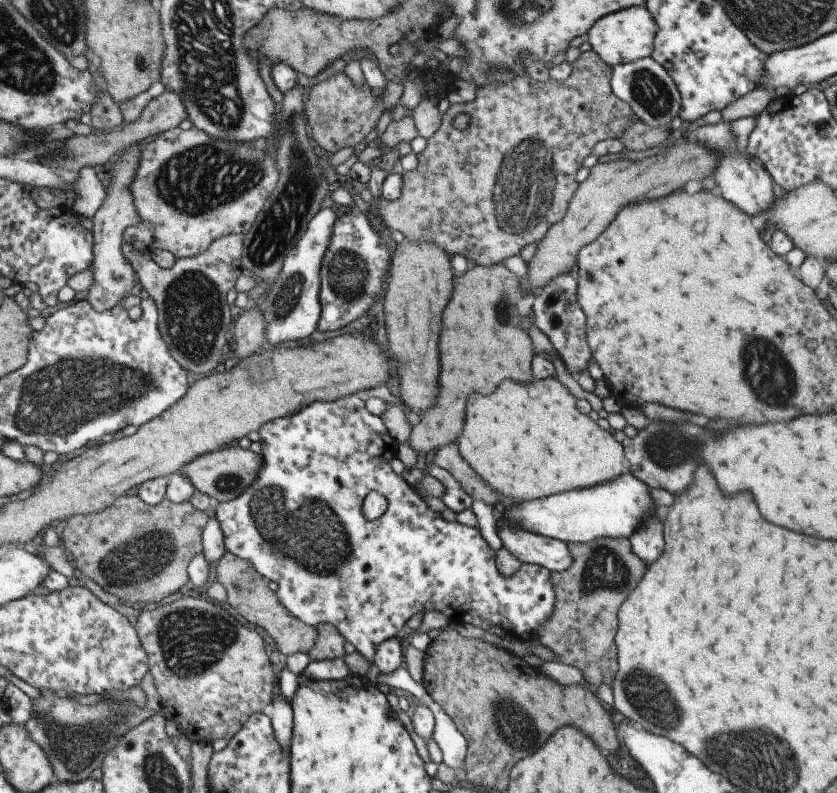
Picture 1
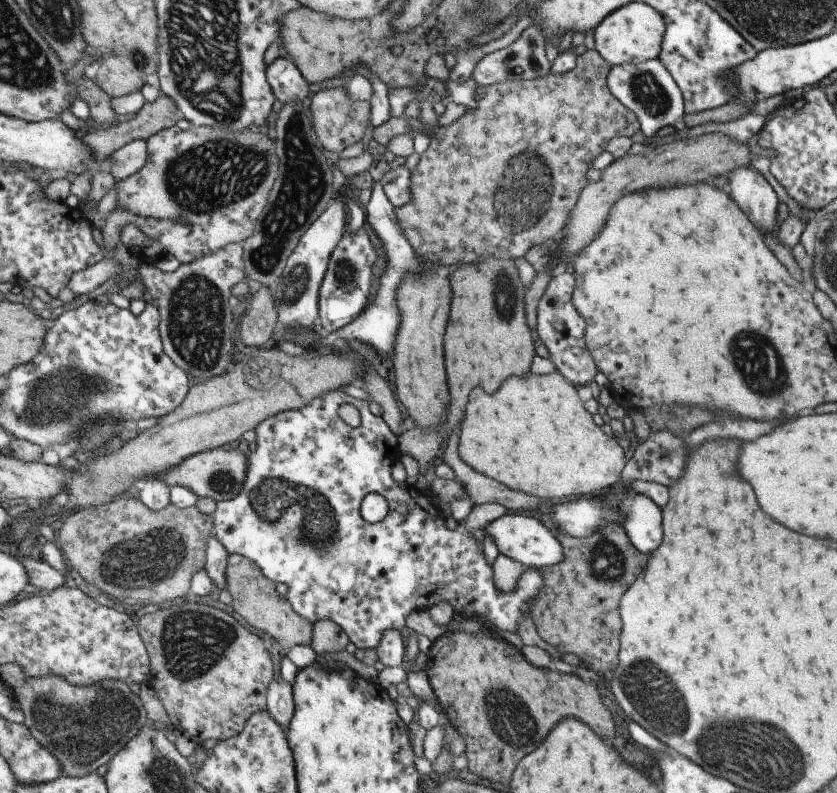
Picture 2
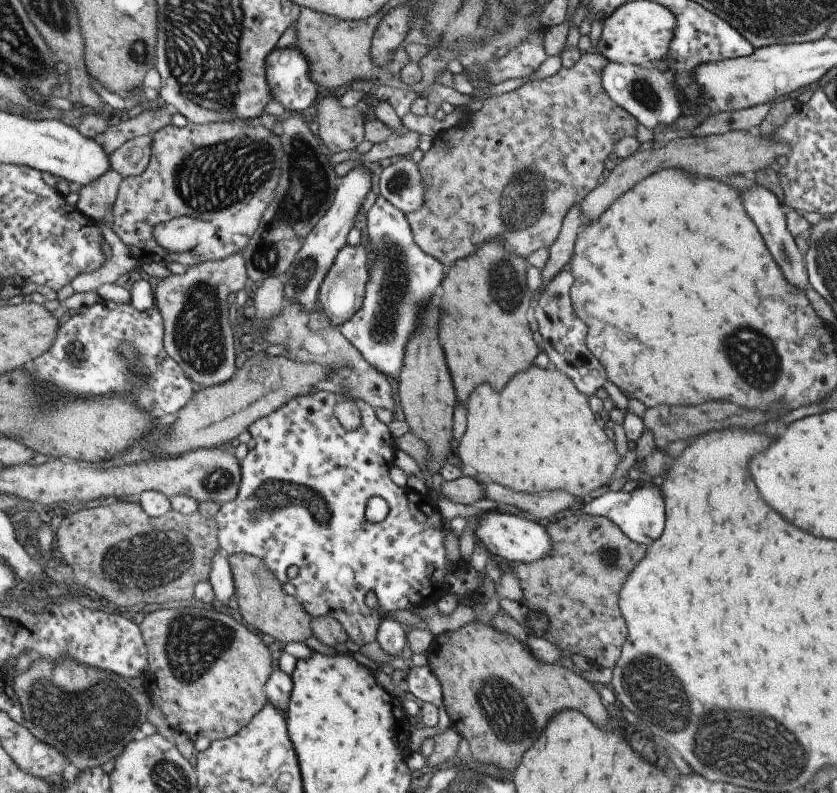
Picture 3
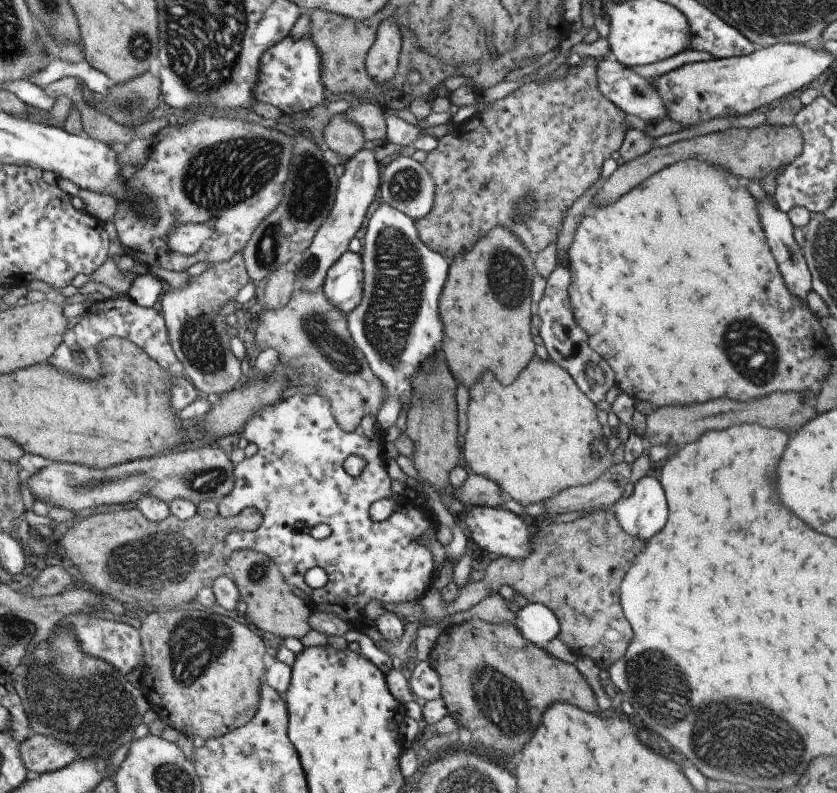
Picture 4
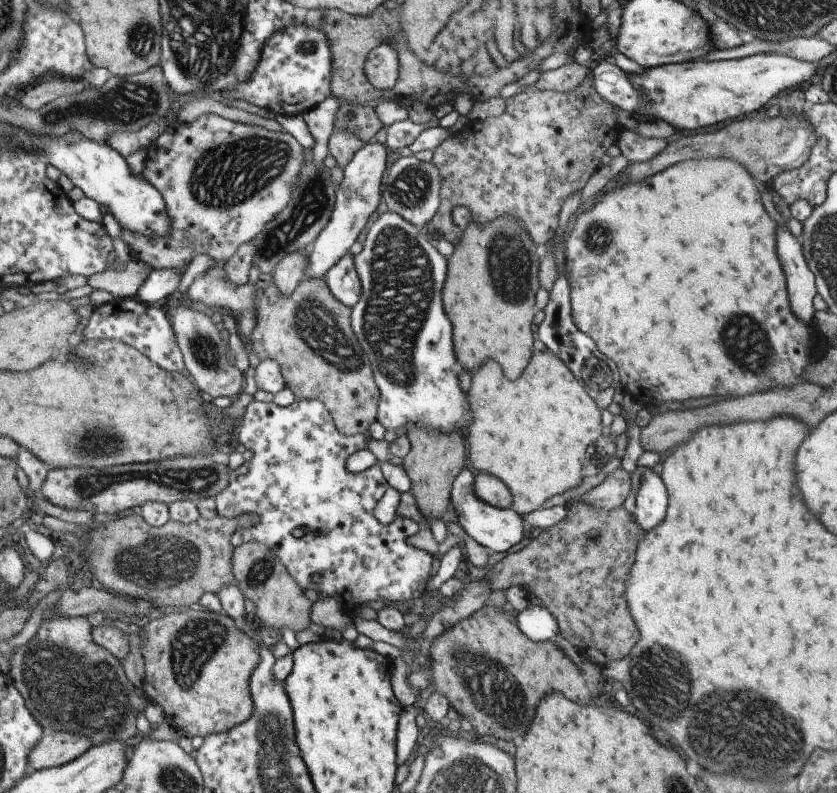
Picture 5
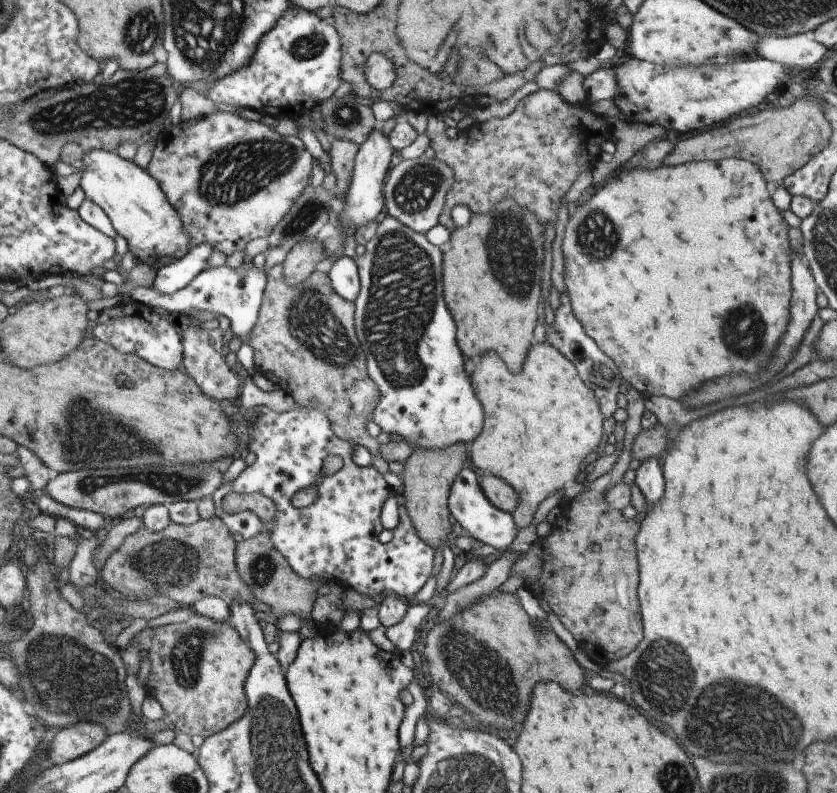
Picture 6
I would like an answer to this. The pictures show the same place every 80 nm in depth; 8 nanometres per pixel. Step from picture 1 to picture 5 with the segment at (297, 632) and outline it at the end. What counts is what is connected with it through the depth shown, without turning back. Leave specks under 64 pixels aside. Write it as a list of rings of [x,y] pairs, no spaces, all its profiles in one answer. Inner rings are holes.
[[[257,541],[241,543],[232,550],[231,570],[237,588],[255,604],[254,618],[261,628],[290,628],[294,633],[307,628],[310,623],[312,603],[303,595],[304,587],[298,585],[288,574],[283,563],[273,551]]]

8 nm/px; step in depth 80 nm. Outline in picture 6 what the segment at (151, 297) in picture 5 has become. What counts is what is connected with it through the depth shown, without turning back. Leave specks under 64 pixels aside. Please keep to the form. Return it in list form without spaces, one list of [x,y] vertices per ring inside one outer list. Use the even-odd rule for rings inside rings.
[[[206,242],[191,247],[179,260],[156,268],[151,287],[158,293],[176,293],[203,270],[211,252],[212,246]]]

